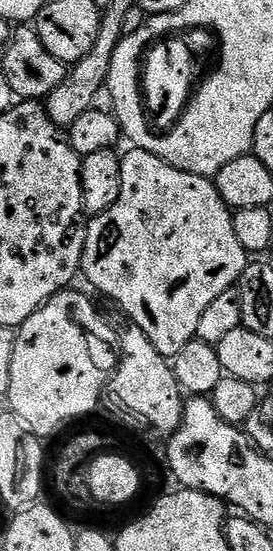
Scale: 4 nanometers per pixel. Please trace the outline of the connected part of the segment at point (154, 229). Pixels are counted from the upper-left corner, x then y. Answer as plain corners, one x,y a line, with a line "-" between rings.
136,147
130,148
128,151
130,153
126,152
121,159
123,187
119,191
119,199
115,199
115,207
111,207
107,212
99,214
88,222
81,273
103,296
110,297
133,320
132,324
136,328
142,329
148,335
155,351
159,351
159,355
163,355
166,359
175,359
179,355
179,351
183,351
183,347
187,347
187,343
195,340
199,331
199,318
203,316
203,311
207,311
207,306
219,295
223,295
223,291
234,288
240,282
251,257
245,252
243,243
239,243
239,238
235,236
234,210
229,209
227,203
223,203
216,184
210,178
179,171
168,165
163,159

